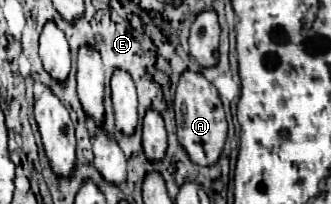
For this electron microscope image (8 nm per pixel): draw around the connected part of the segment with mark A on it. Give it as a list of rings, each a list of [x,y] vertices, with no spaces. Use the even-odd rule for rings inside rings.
[[[188,69],[180,75],[174,105],[176,105],[176,121],[178,121],[178,139],[182,141],[184,149],[190,153],[190,159],[196,165],[214,165],[222,153],[228,131],[224,107],[216,87],[200,71]]]

